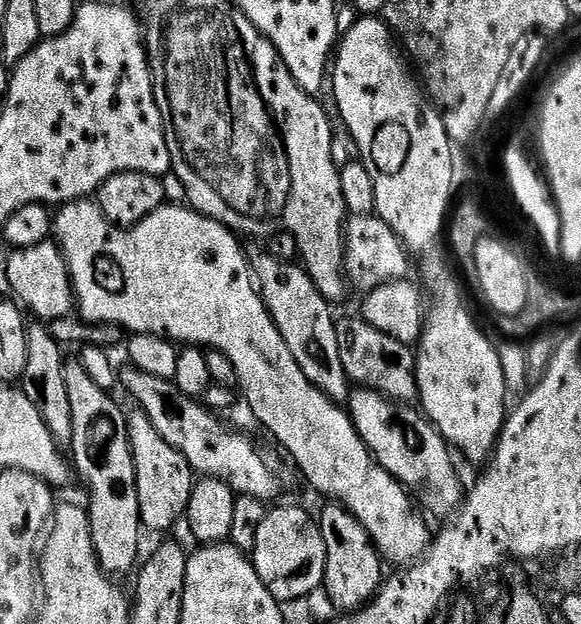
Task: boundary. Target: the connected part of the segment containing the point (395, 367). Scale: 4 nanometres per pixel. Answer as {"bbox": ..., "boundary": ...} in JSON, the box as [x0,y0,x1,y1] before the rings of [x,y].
{"bbox":[337,316,418,404],"boundary":[[[360,316],[340,319],[337,322],[337,335],[339,356],[343,359],[345,375],[350,383],[373,390],[397,404],[409,404],[418,397],[417,360],[406,343],[387,336],[387,332],[379,332],[379,328],[367,324]]]}

